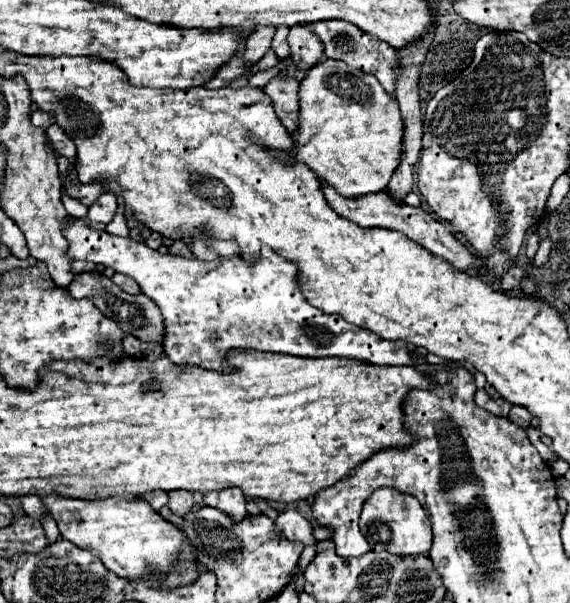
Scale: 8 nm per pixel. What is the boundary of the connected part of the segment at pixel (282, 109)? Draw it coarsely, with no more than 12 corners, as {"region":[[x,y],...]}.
{"region":[[278,76],[264,86],[276,116],[292,134],[298,80]]}

